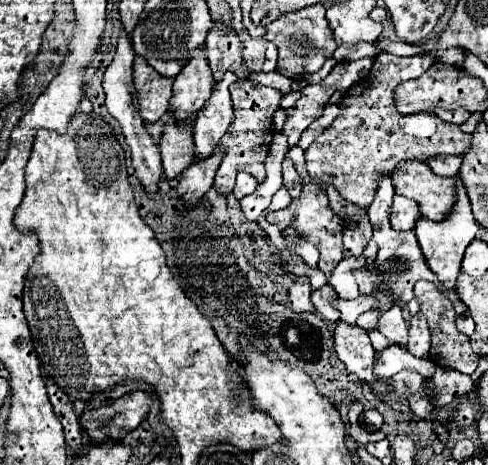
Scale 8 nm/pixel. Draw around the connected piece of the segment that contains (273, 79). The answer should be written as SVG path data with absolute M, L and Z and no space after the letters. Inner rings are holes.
M277 71L252 73L249 79L255 83L270 86L284 94L291 92L292 80L279 74Z

